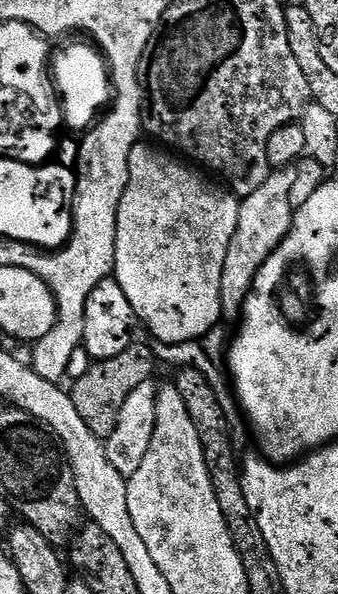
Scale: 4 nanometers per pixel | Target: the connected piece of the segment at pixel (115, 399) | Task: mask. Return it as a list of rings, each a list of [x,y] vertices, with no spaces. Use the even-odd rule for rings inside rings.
[[[133,342],[121,354],[114,358],[96,360],[85,374],[81,374],[79,380],[70,385],[71,401],[77,406],[77,414],[81,414],[82,420],[100,438],[106,438],[113,434],[113,430],[119,421],[121,406],[125,406],[125,398],[137,390],[137,386],[148,383],[155,372],[155,356],[147,344]]]

